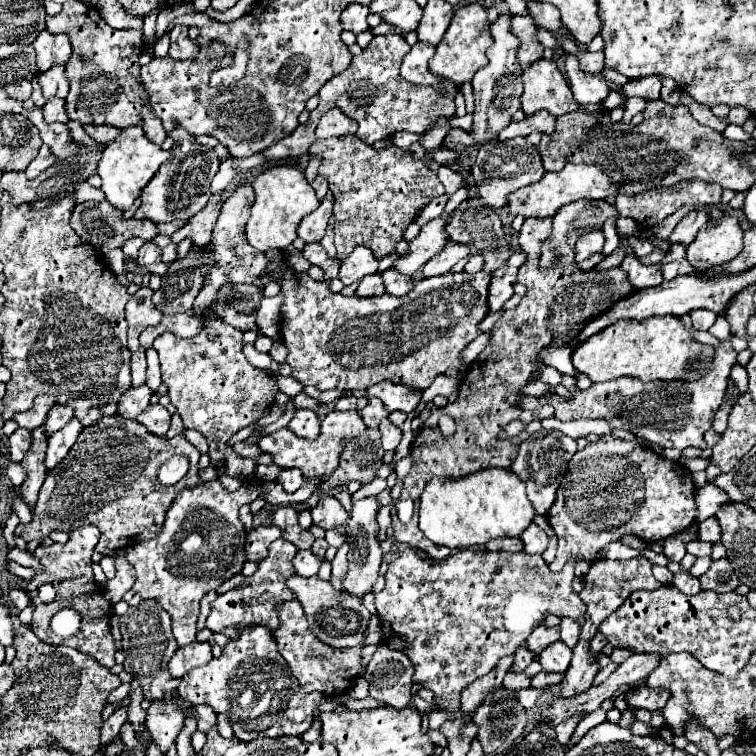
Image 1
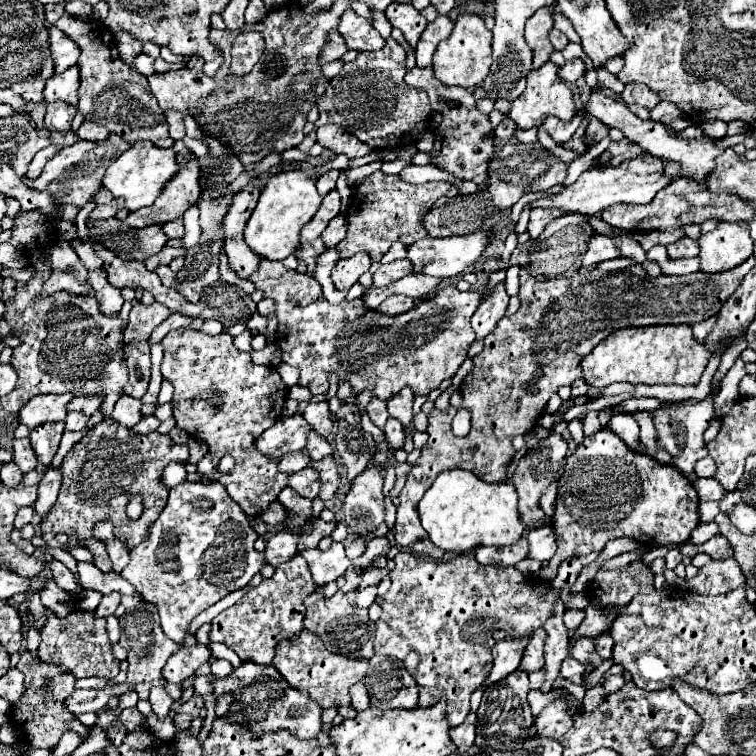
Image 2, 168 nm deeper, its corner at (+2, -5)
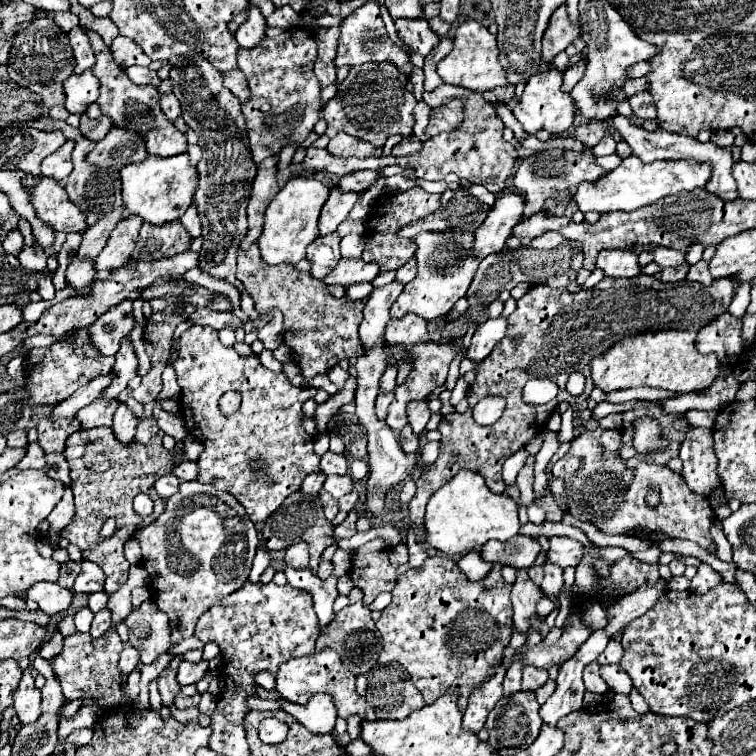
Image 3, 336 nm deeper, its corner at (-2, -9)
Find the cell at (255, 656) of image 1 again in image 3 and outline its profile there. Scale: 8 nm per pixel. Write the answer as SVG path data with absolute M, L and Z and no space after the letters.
M319 693L311 697L307 705L293 705L287 701L281 701L281 705L289 715L293 715L309 731L331 733L335 729L337 709L335 709L333 697L327 693Z

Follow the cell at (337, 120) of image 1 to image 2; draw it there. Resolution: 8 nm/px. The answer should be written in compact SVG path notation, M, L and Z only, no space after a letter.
M323 125L317 129L317 143L331 149L333 153L343 153L347 157L363 157L371 155L373 149L363 141L355 139L349 131L341 129L339 125Z

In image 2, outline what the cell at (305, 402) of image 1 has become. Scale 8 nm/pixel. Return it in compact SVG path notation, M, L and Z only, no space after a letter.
M321 401L321 403L309 403L303 411L303 417L305 421L317 431L317 433L323 433L323 437L329 437L325 433L333 431L333 421L331 421L331 411L329 411L329 405L327 401Z

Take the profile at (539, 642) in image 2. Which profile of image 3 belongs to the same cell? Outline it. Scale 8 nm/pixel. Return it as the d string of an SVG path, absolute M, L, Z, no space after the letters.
M525 667L523 669L523 691L535 691L547 683L549 675L543 669L537 667Z

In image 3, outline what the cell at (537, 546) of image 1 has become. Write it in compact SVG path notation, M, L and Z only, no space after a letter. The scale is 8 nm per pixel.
M551 537L547 559L557 563L559 567L577 567L583 559L583 543L569 539L569 537Z

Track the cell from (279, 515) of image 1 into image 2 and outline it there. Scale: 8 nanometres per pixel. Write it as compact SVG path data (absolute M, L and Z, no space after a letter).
M285 487L279 493L277 501L283 505L283 509L287 513L285 529L299 535L303 531L303 525L307 523L307 519L311 515L311 499L305 499L305 497L297 495L295 491L291 491L291 487Z

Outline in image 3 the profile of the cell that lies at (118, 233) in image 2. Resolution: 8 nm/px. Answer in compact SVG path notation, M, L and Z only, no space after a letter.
M179 221L167 223L163 227L155 227L149 222L144 222L131 259L145 259L145 261L163 259L183 253L189 247L191 235Z

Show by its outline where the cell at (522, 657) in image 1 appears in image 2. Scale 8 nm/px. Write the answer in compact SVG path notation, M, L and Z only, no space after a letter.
M513 671L493 687L487 687L481 697L481 705L477 709L477 737L475 745L481 747L485 753L509 753L523 749L523 741L529 737L533 715L527 703L527 671Z

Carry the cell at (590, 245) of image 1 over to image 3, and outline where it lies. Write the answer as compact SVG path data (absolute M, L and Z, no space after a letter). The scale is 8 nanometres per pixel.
M601 251L597 259L597 269L605 273L605 277L637 277L639 265L637 255L633 251Z

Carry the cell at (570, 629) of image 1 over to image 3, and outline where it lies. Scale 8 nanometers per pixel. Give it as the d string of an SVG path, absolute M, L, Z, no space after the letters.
M603 665L601 667L601 675L603 675L607 685L615 693L621 693L621 695L629 695L631 693L631 689L633 689L631 677L619 665Z

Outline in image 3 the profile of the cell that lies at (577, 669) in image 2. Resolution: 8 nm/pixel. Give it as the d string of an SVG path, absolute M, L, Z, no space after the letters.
M589 663L589 665L585 667L585 671L583 671L583 681L585 681L585 689L587 689L587 691L599 693L599 695L603 695L603 693L609 691L607 683L603 681L603 677L601 677L601 673L599 673L599 663Z

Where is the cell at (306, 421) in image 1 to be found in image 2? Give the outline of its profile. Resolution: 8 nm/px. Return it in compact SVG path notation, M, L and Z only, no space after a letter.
M309 431L305 449L309 451L309 457L311 457L311 459L323 459L325 455L333 455L333 449L331 449L331 445L327 443L327 439L321 437L317 431Z

